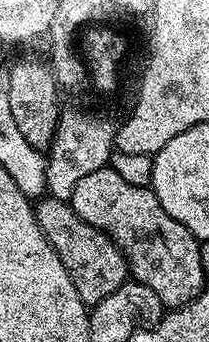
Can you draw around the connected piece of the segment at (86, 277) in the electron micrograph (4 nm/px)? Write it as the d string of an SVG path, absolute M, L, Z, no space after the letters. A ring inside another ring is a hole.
M45 195L36 202L35 212L43 235L59 255L63 267L67 267L75 283L75 291L79 291L79 299L83 299L87 307L107 299L107 295L119 291L119 287L130 280L129 265L116 243L103 231L91 227L91 223L79 219L69 201L60 201L57 197Z

